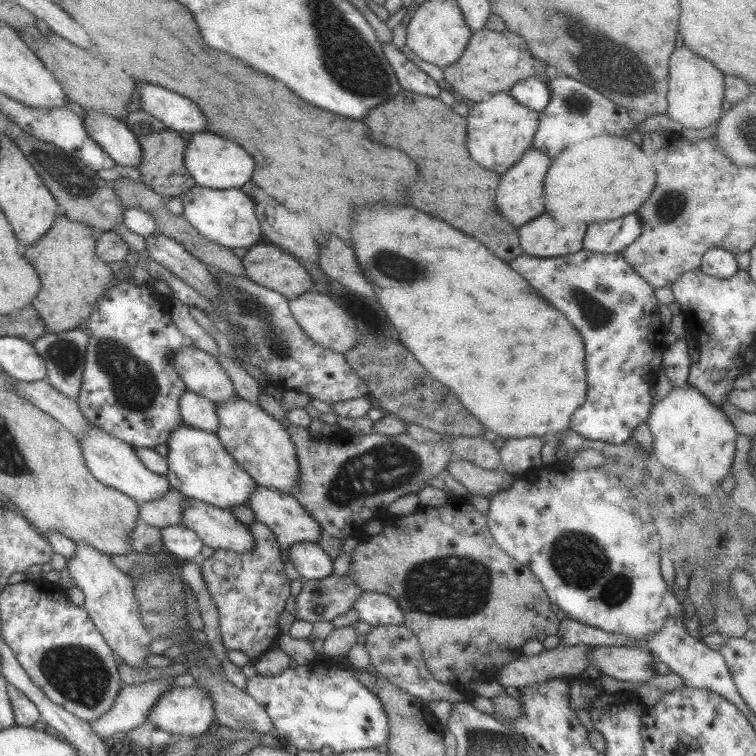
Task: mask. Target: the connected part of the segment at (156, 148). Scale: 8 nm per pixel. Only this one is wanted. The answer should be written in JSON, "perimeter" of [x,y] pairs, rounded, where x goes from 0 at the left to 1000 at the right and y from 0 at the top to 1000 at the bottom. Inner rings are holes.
{"perimeter":[[[217,171],[213,175],[183,179],[181,185],[187,193],[188,206],[180,222],[190,245],[204,251],[210,259],[224,262],[233,261],[258,245],[258,239],[242,217],[247,188],[237,181],[234,173]]]}

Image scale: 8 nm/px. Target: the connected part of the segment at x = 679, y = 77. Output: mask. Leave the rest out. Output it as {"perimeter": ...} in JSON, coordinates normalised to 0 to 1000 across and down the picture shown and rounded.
{"perimeter":[[[907,61],[896,62],[884,79],[884,104],[881,122],[881,152],[903,169],[927,172],[950,160],[959,148],[956,104],[937,79],[922,74]]]}

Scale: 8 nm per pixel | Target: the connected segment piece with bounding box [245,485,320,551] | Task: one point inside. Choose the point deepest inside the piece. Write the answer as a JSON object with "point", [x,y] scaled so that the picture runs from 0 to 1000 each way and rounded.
{"point":[384,692]}

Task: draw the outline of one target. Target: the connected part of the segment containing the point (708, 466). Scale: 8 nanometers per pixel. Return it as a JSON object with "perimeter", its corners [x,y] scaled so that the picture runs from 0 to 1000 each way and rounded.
{"perimeter":[[[906,508],[888,517],[861,540],[854,557],[862,575],[864,606],[897,628],[919,653],[940,655],[967,627],[971,612],[972,577],[954,540],[943,537],[922,515]]]}

